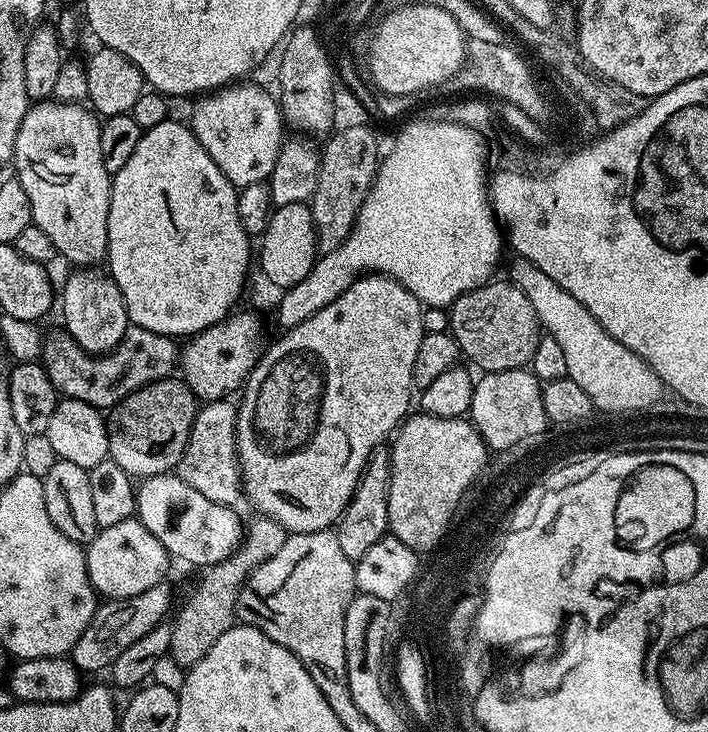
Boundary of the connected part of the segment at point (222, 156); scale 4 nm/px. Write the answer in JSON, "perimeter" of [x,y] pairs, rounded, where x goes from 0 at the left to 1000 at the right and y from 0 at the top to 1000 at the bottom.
{"perimeter":[[[335,112],[284,130],[273,141],[278,142],[271,148],[268,163],[271,182],[285,194],[285,205],[302,216],[302,227],[308,227],[336,260],[380,245],[404,191],[404,171],[391,133],[350,113],[356,112]]]}

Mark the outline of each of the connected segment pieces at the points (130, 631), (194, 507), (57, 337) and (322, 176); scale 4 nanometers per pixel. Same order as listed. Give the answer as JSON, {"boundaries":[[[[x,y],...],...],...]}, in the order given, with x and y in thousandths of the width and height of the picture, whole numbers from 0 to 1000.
{"boundaries":[[[[233,795],[212,801],[212,806],[201,806],[201,811],[189,811],[189,817],[177,820],[154,820],[137,829],[133,844],[121,855],[121,861],[102,884],[99,900],[114,919],[141,918],[157,914],[158,906],[178,888],[178,883],[189,883],[201,866],[212,866],[225,852],[239,846],[237,835],[243,831],[242,796]]],[[[251,648],[206,650],[196,657],[192,669],[192,705],[234,746],[239,761],[278,770],[282,779],[292,779],[301,770],[319,768],[325,757],[336,751],[345,738],[346,712],[339,712],[332,693],[304,689],[297,680],[280,675]]],[[[184,443],[172,467],[157,482],[127,486],[106,470],[95,454],[81,451],[69,464],[66,460],[61,466],[59,496],[86,542],[114,546],[134,557],[153,560],[202,526],[236,518],[253,493],[254,478],[247,470],[242,460]]],[[[521,171],[476,176],[452,208],[448,251],[436,284],[445,309],[448,343],[458,348],[475,342],[497,317],[504,290],[525,253],[535,228],[537,209]]]]}

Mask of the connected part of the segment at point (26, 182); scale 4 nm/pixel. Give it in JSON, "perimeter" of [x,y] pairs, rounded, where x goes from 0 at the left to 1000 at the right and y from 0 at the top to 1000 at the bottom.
{"perimeter":[[[78,134],[47,141],[31,161],[31,172],[25,172],[25,189],[14,220],[16,228],[23,228],[20,245],[31,249],[31,260],[37,260],[37,270],[42,270],[45,305],[65,314],[81,346],[107,361],[102,363],[136,363],[153,348],[160,236],[144,227],[141,171],[143,165],[119,142],[86,142]]]}

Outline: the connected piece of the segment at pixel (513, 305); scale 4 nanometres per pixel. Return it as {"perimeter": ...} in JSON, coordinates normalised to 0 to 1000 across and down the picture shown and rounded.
{"perimeter":[[[696,381],[653,402],[636,417],[636,458],[644,464],[654,490],[661,490],[662,499],[674,497],[679,510],[750,499],[766,458],[754,418],[749,418],[749,407],[743,407],[743,402],[737,402],[727,388],[712,383]]]}

